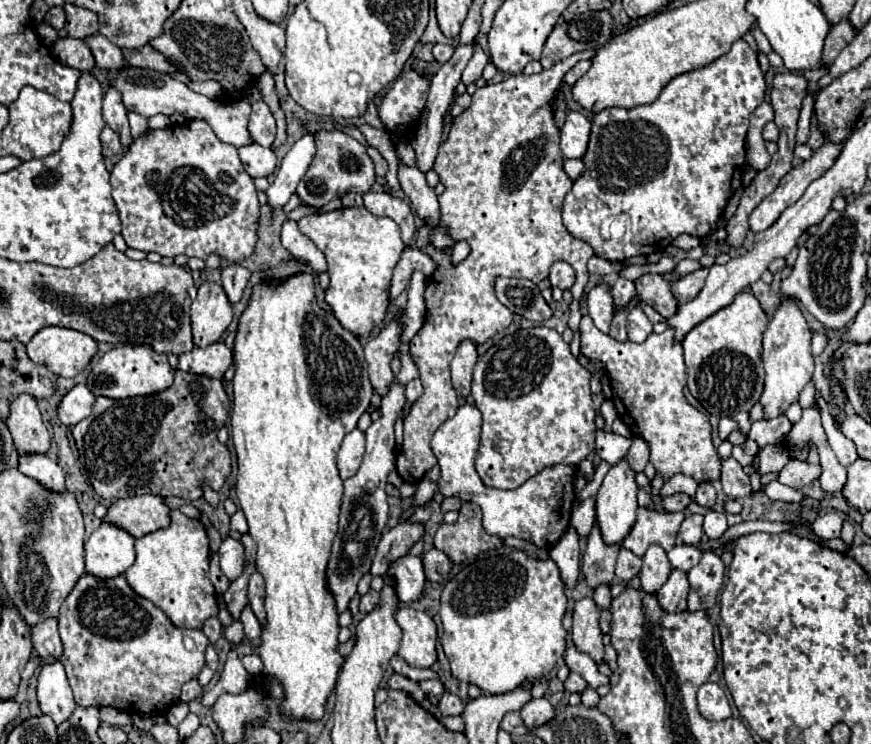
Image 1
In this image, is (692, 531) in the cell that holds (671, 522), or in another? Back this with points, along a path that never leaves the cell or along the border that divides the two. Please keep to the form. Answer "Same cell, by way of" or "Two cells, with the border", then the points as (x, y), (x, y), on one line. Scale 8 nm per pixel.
Two cells, with the border (678, 542), (678, 532), (680, 526), (682, 525), (682, 522), (684, 521), (684, 518), (686, 518), (688, 514), (701, 514), (701, 516), (703, 517)

